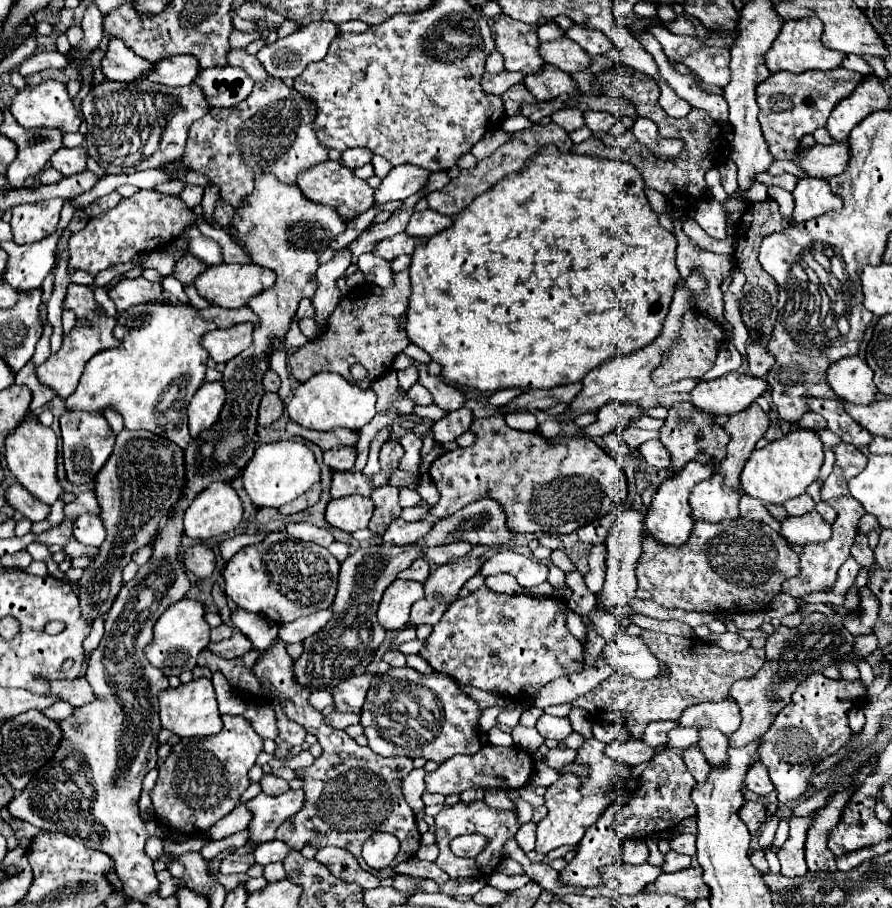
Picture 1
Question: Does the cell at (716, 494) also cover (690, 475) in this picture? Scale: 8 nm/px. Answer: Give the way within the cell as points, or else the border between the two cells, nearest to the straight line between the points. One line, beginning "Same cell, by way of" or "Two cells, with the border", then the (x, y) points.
Two cells, with the border (694, 523), (690, 515), (690, 506), (688, 501), (692, 489), (697, 484), (699, 484), (699, 482), (710, 480), (716, 473), (718, 473)

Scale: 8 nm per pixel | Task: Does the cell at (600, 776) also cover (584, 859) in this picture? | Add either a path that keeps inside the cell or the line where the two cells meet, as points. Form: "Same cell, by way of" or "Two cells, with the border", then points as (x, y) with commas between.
Two cells, with the border (578, 846), (584, 838), (585, 832), (601, 817), (601, 814), (605, 811), (605, 806), (608, 806), (610, 803), (620, 803), (622, 805)

